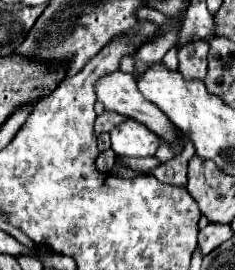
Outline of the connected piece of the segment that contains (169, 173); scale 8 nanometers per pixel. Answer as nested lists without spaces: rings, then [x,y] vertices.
[[[190,141],[184,145],[182,153],[172,157],[170,161],[162,163],[158,169],[154,169],[154,177],[160,177],[160,181],[164,183],[174,183],[174,185],[186,185],[186,167],[188,161],[194,157],[194,147],[190,145]]]

